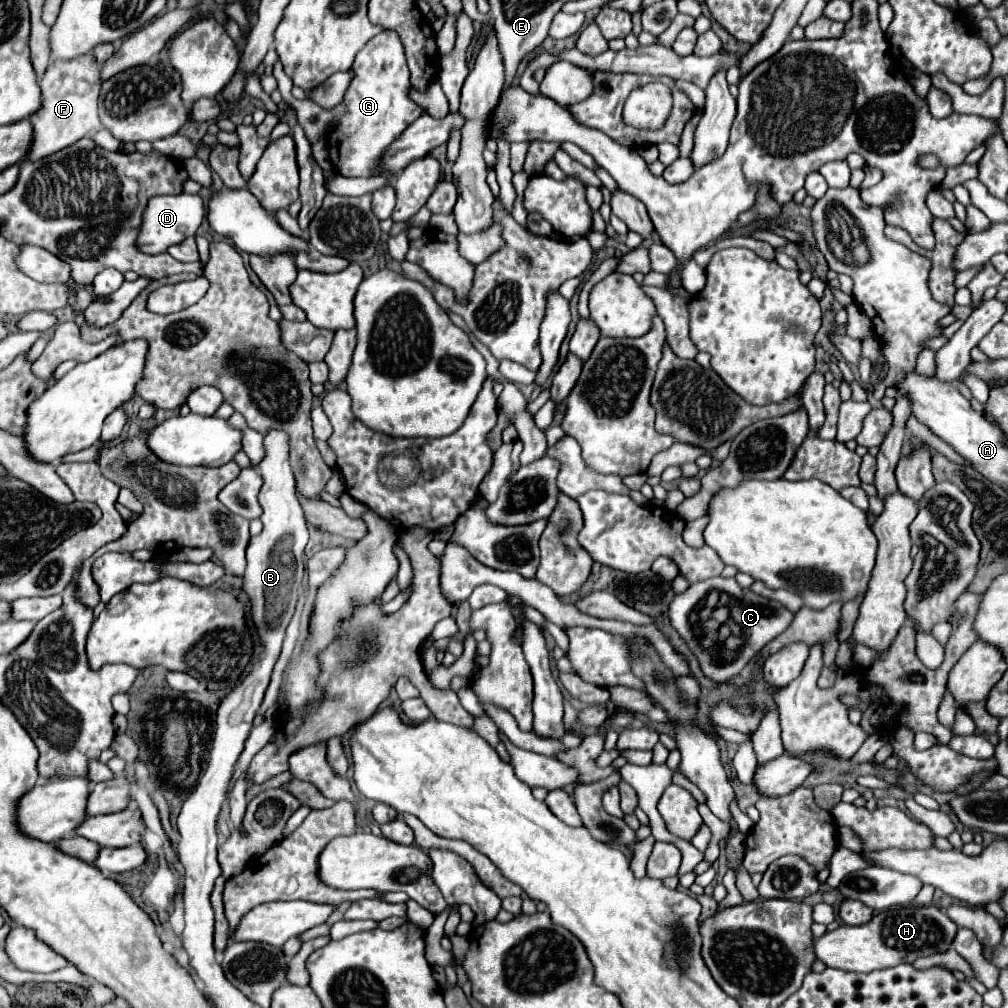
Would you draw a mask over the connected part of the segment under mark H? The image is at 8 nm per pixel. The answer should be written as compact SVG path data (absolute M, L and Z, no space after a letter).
M895 906L875 914L869 924L839 926L833 932L813 938L813 954L815 960L821 960L829 968L845 972L873 972L901 962L911 964L919 956L943 952L951 946L955 932L957 926L935 906Z

